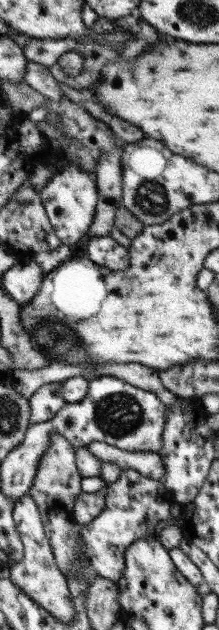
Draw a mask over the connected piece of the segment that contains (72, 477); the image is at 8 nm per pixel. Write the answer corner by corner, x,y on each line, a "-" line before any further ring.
58,433
49,436
47,447
38,459
32,484
28,494
36,505
48,544
54,557
57,569
65,575
73,562
81,556
79,547
78,524
73,520
74,499
83,492
81,489
82,477
78,474
75,465
75,448

